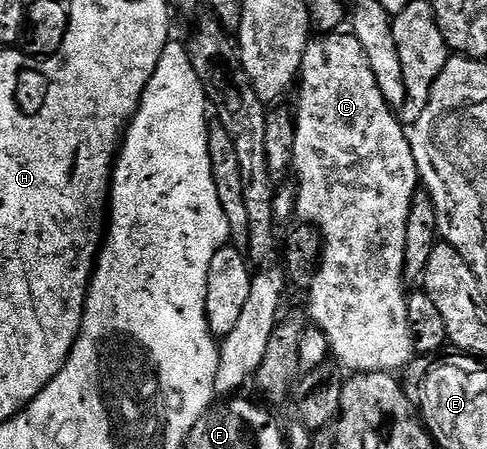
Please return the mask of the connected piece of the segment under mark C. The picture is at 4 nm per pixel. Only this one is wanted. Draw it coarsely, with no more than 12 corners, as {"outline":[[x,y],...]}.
{"outline":[[343,31],[309,39],[297,221],[307,315],[349,373],[414,358],[420,175]]}

